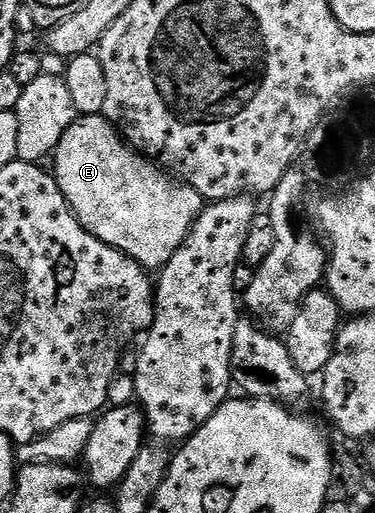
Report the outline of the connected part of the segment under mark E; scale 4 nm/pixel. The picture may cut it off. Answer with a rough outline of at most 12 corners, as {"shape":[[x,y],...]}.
{"shape":[[76,118],[51,174],[77,220],[146,269],[201,216],[199,192]]}

